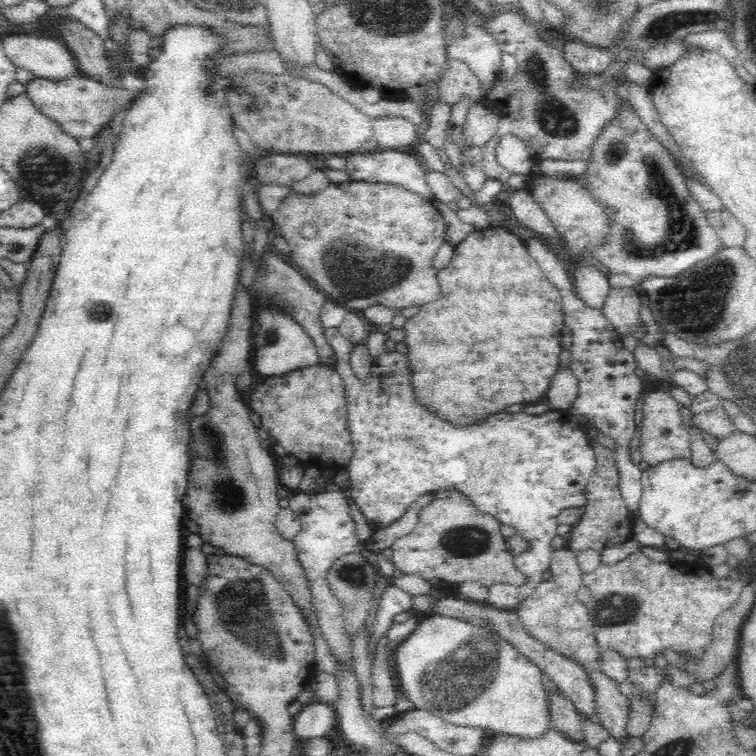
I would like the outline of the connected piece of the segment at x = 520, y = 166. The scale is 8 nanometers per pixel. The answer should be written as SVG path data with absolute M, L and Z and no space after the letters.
M506 134L504 138L500 138L498 148L496 148L496 158L498 158L498 164L504 166L504 170L510 176L514 174L530 176L530 170L534 166L530 160L528 148L516 134Z

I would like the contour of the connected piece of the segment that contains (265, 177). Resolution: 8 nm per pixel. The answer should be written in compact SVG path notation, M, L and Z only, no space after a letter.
M272 152L270 156L256 162L254 178L262 186L276 184L276 186L292 188L292 184L306 180L312 172L314 172L314 168L308 160L298 158L294 154L276 154L276 152Z

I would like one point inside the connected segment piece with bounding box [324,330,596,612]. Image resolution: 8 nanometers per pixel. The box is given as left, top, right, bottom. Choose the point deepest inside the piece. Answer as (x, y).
(524, 470)

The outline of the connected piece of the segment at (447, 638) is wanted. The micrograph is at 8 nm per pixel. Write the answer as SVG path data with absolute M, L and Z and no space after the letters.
M450 616L424 618L416 630L396 648L392 664L396 664L402 696L410 700L416 710L432 712L450 724L478 726L490 732L518 738L538 738L552 726L548 714L550 696L546 690L544 672L524 658L516 646L510 646L510 642L506 642L502 636L492 634L490 628L478 628L464 622L462 618Z

